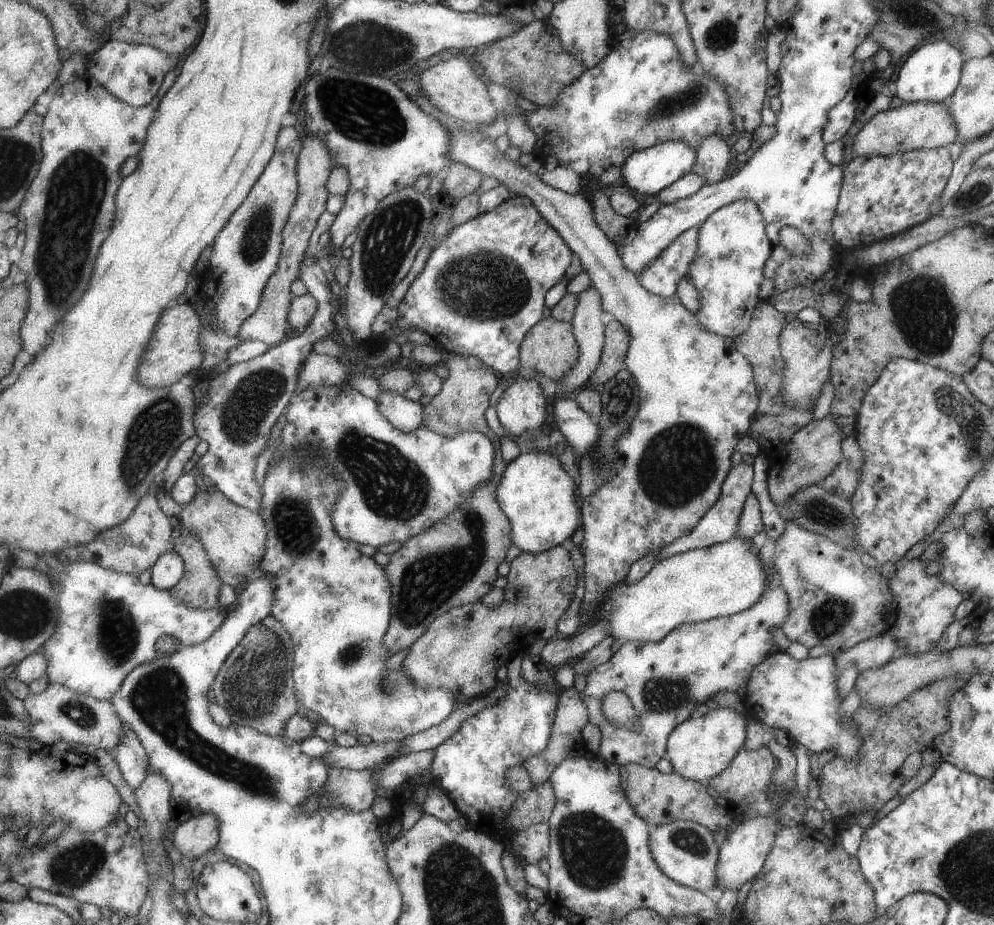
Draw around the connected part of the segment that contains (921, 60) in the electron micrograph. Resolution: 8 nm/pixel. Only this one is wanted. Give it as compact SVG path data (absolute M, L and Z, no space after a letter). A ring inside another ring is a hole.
M941 39L931 40L920 46L902 64L897 79L897 90L894 93L898 102L942 102L949 99L960 83L961 68L964 67L964 56L953 46Z

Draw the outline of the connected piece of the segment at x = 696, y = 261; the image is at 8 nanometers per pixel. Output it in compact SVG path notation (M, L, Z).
M740 199L717 208L716 212L699 225L696 256L689 264L687 279L696 290L699 308L693 313L697 324L701 324L709 334L717 334L723 338L733 339L747 330L752 313L755 312L759 286L764 279L764 264L772 254L772 242L765 234L765 222L754 202Z

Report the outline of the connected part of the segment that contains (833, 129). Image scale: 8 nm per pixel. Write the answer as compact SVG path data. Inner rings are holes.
M850 88L841 100L841 104L836 104L829 110L829 124L825 124L825 144L832 145L835 141L841 139L854 122L857 106L856 90Z

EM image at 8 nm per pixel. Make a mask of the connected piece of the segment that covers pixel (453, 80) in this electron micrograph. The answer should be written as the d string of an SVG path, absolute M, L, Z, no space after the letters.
M455 52L454 57L443 62L433 64L433 67L423 70L417 76L417 88L425 98L443 114L455 118L463 124L475 126L488 126L493 124L499 116L499 112L493 108L489 94L485 92L485 84L475 76L475 70L460 57L460 52Z

